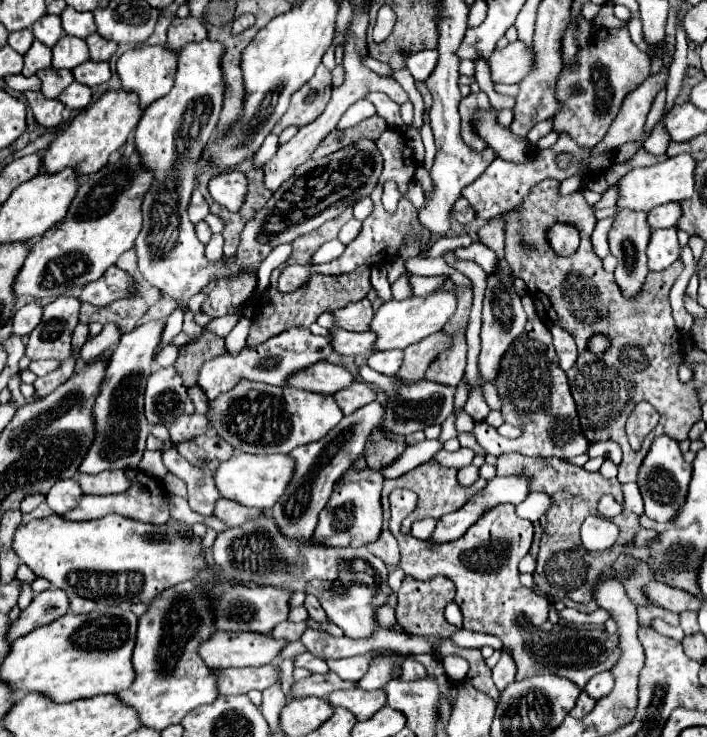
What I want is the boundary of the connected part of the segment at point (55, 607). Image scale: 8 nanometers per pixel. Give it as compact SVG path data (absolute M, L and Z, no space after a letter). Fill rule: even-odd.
M50 588L34 596L30 606L20 612L18 620L8 624L6 640L14 642L16 638L32 632L38 626L46 626L68 612L68 596L64 590Z

